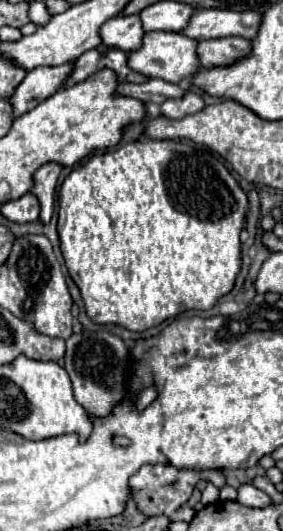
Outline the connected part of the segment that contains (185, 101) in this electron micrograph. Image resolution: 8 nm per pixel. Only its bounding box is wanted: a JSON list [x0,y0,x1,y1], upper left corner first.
[160,92,204,120]

